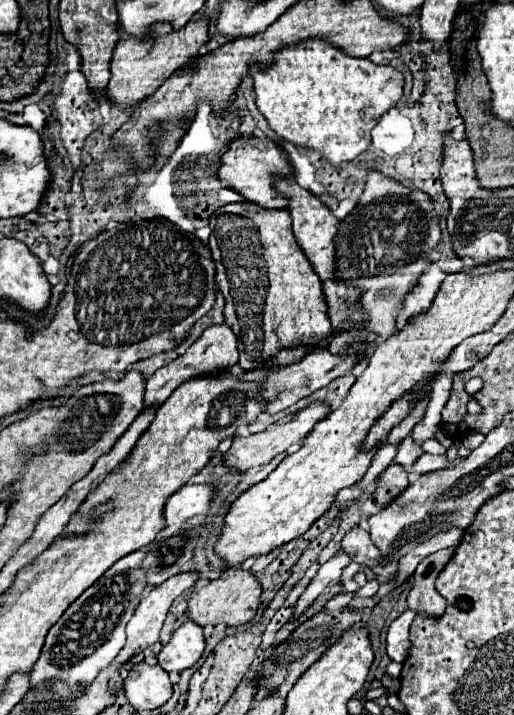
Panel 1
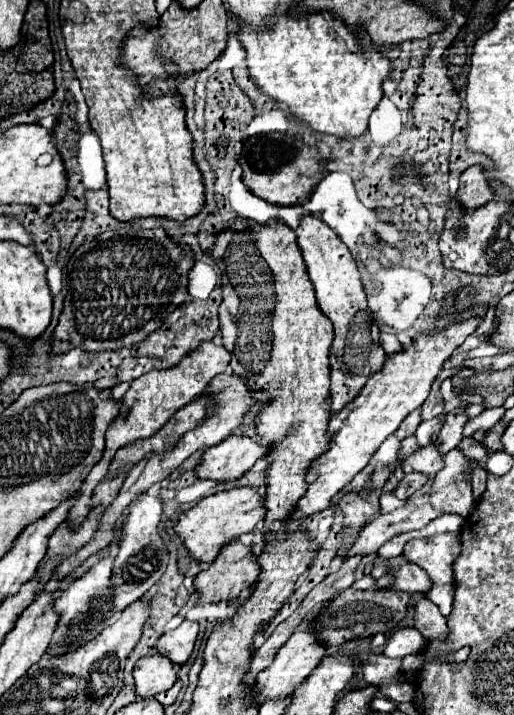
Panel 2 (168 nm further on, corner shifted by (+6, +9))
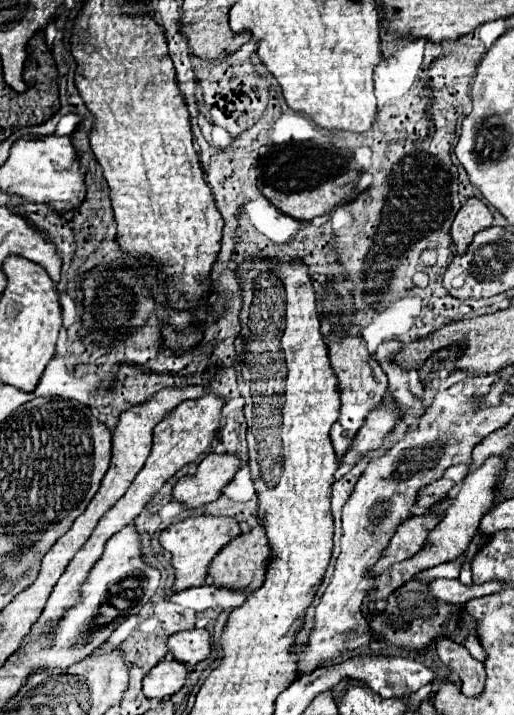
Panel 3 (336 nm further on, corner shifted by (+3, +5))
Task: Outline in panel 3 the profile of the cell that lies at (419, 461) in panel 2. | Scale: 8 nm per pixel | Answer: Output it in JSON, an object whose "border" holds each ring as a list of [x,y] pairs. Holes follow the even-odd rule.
{"border":[[[457,464],[457,466],[451,466],[447,472],[445,472],[445,478],[453,480],[453,482],[463,482],[465,476],[469,472],[469,466],[467,464]]]}

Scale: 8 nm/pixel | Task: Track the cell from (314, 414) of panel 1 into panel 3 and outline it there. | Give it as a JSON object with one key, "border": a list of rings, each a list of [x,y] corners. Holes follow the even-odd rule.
{"border":[[[209,454],[197,466],[193,476],[183,476],[173,488],[173,500],[185,508],[201,508],[219,498],[223,484],[239,470],[239,458],[233,454]]]}

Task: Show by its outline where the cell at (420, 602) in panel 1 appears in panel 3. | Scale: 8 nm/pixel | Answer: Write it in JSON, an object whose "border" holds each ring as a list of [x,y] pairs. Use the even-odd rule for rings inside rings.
{"border":[[[439,640],[435,644],[437,654],[445,666],[461,680],[461,692],[469,698],[481,696],[485,686],[485,666],[475,660],[465,646],[451,642],[451,640]]]}

